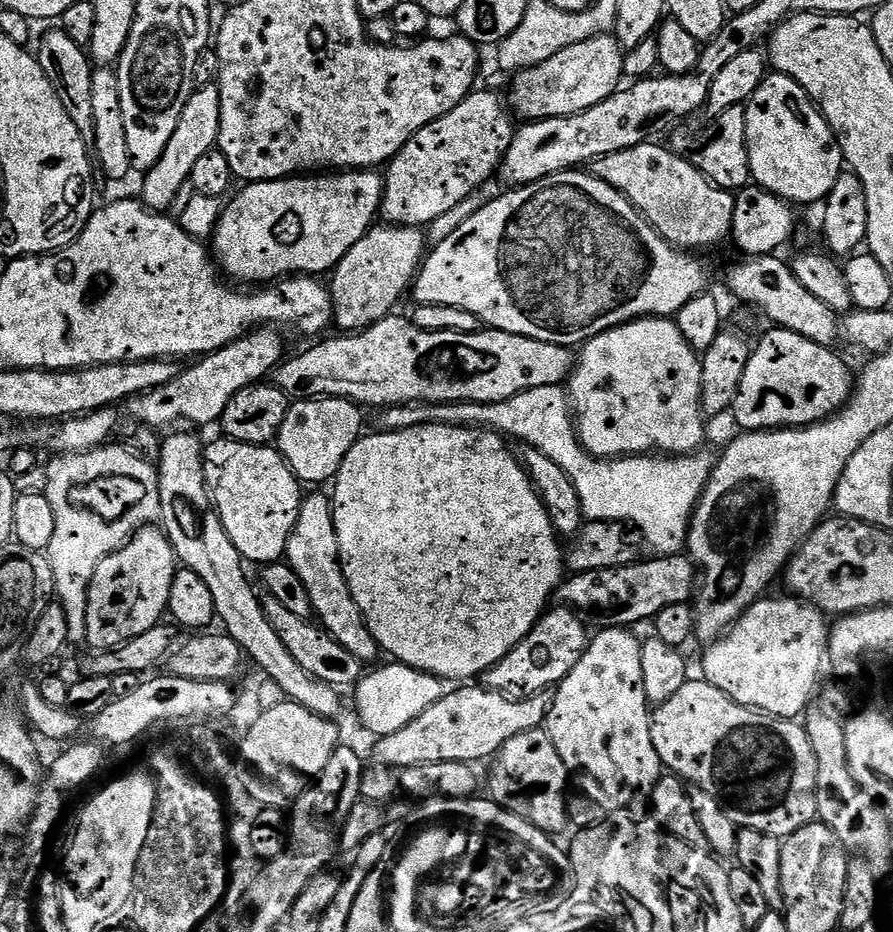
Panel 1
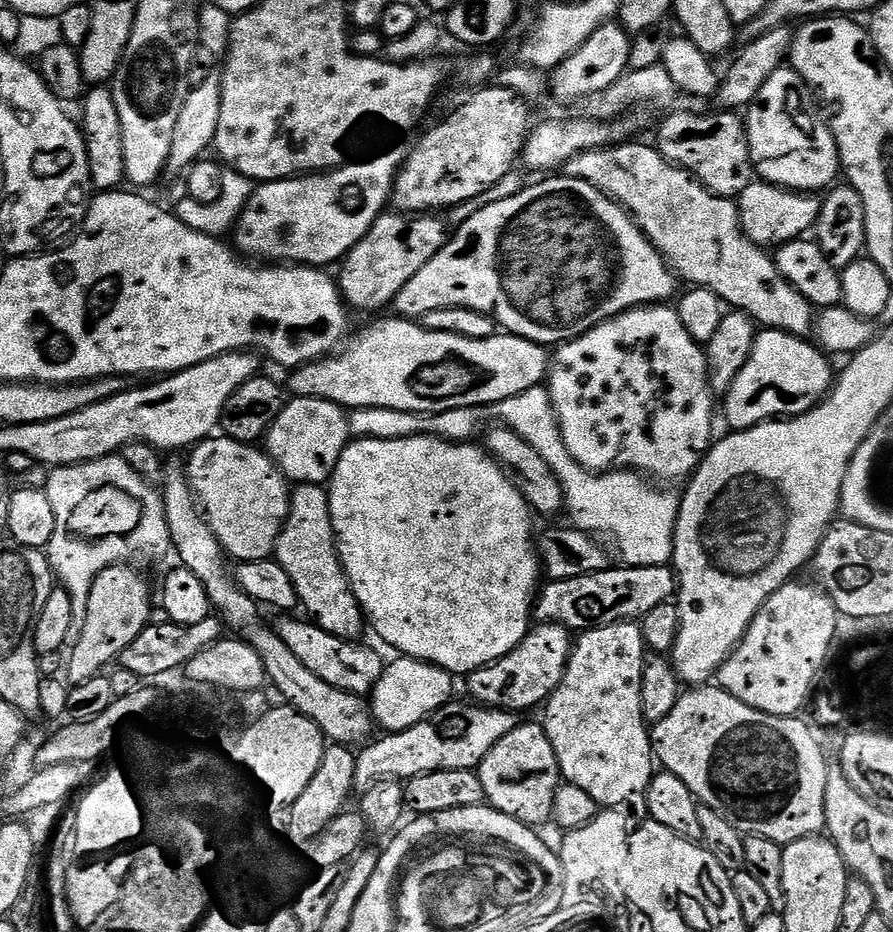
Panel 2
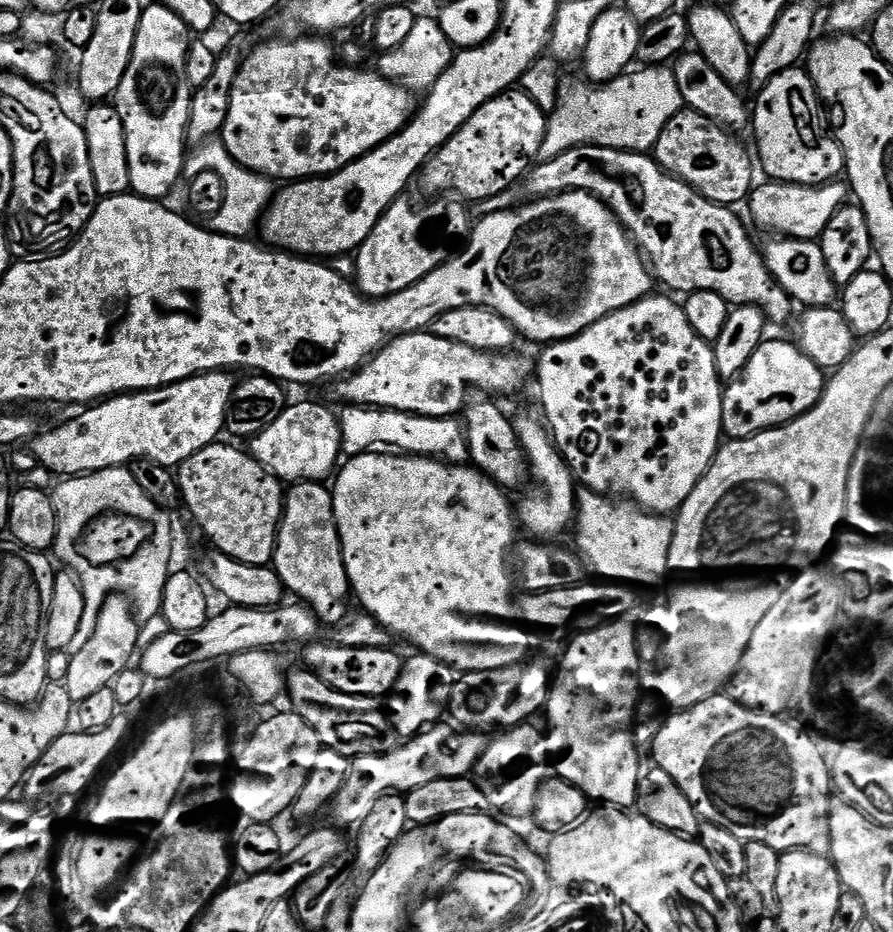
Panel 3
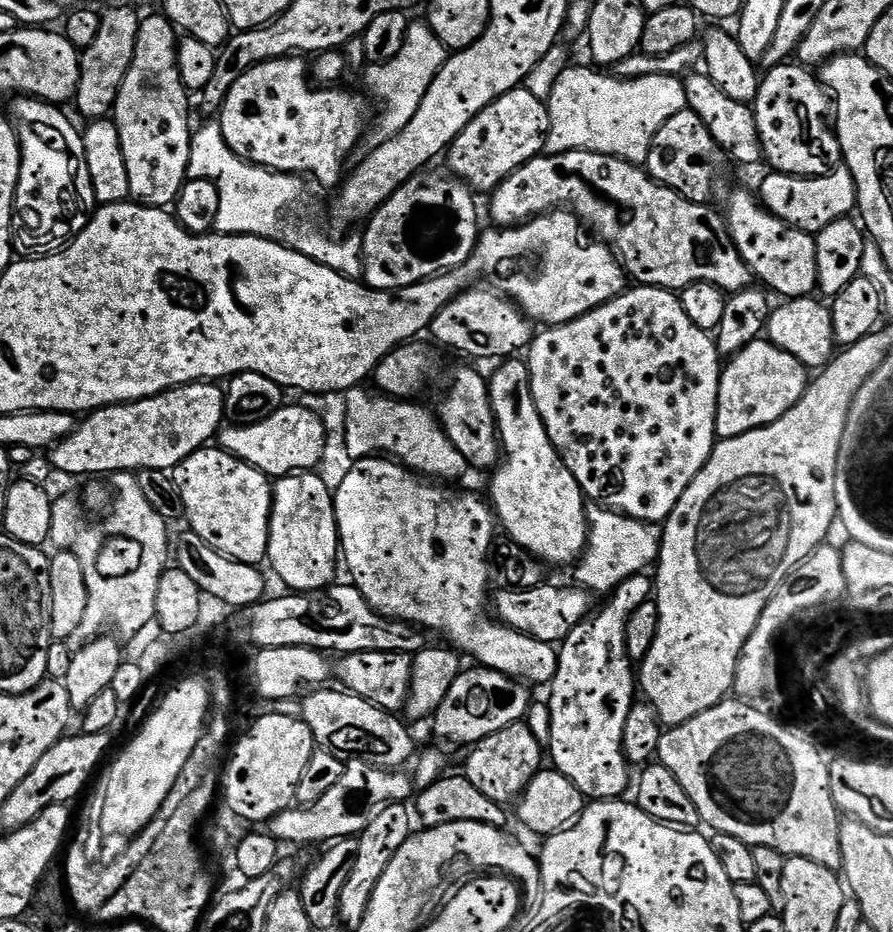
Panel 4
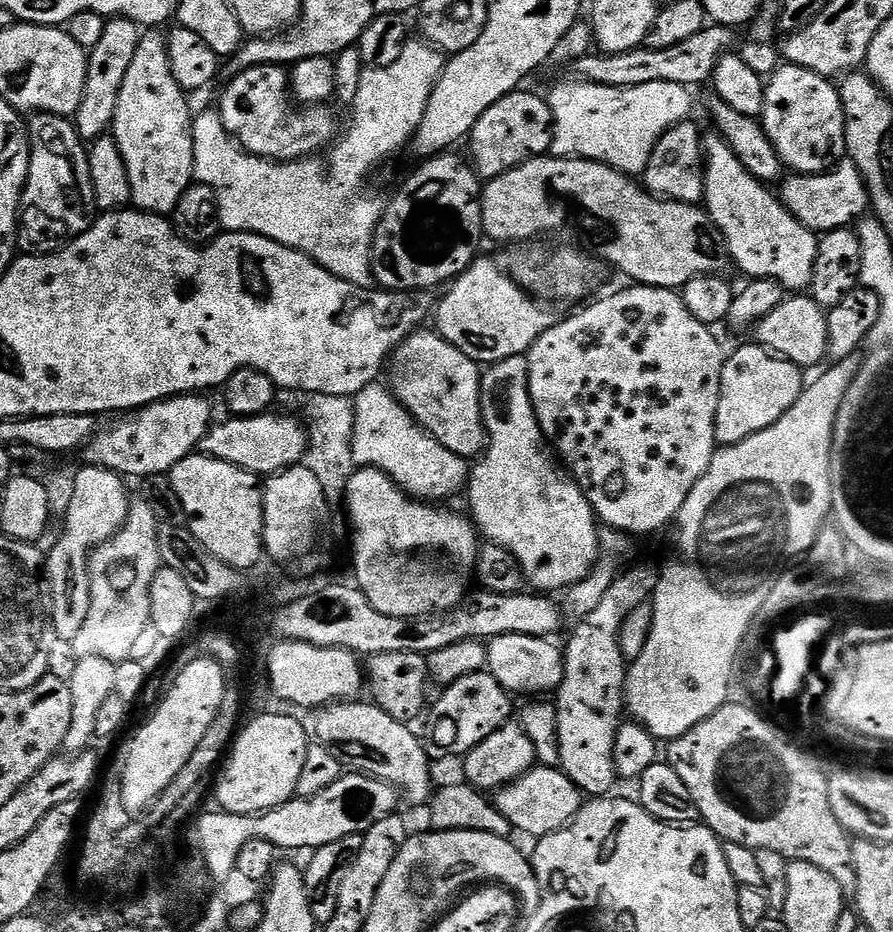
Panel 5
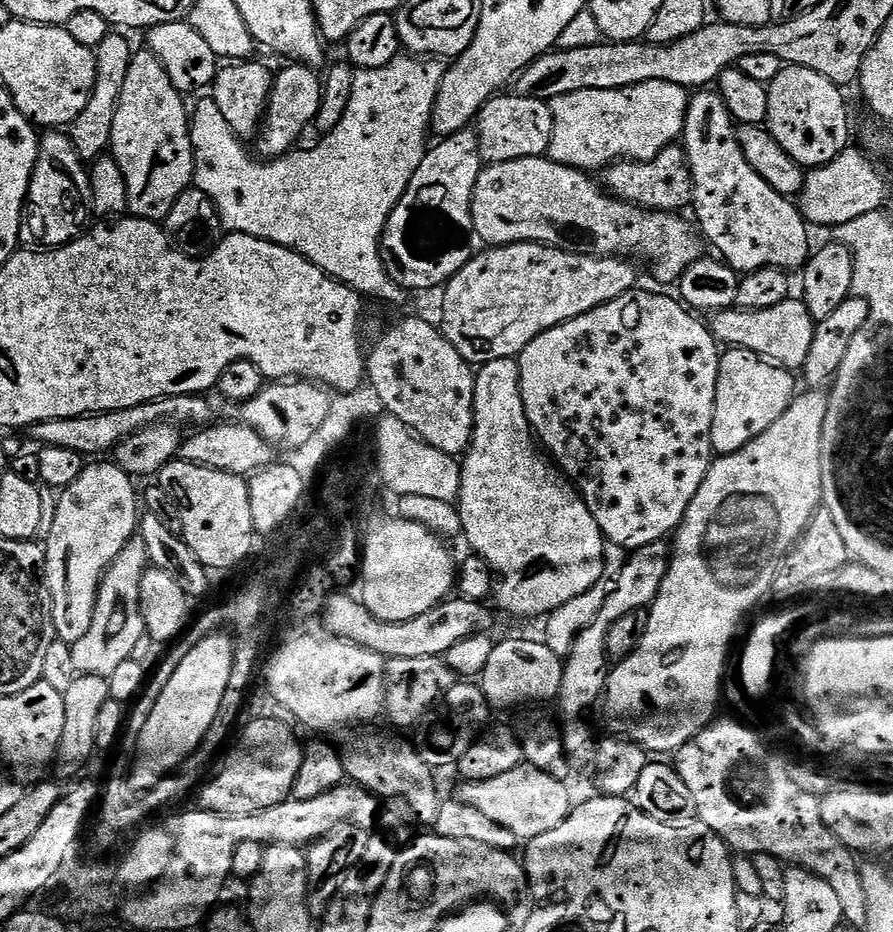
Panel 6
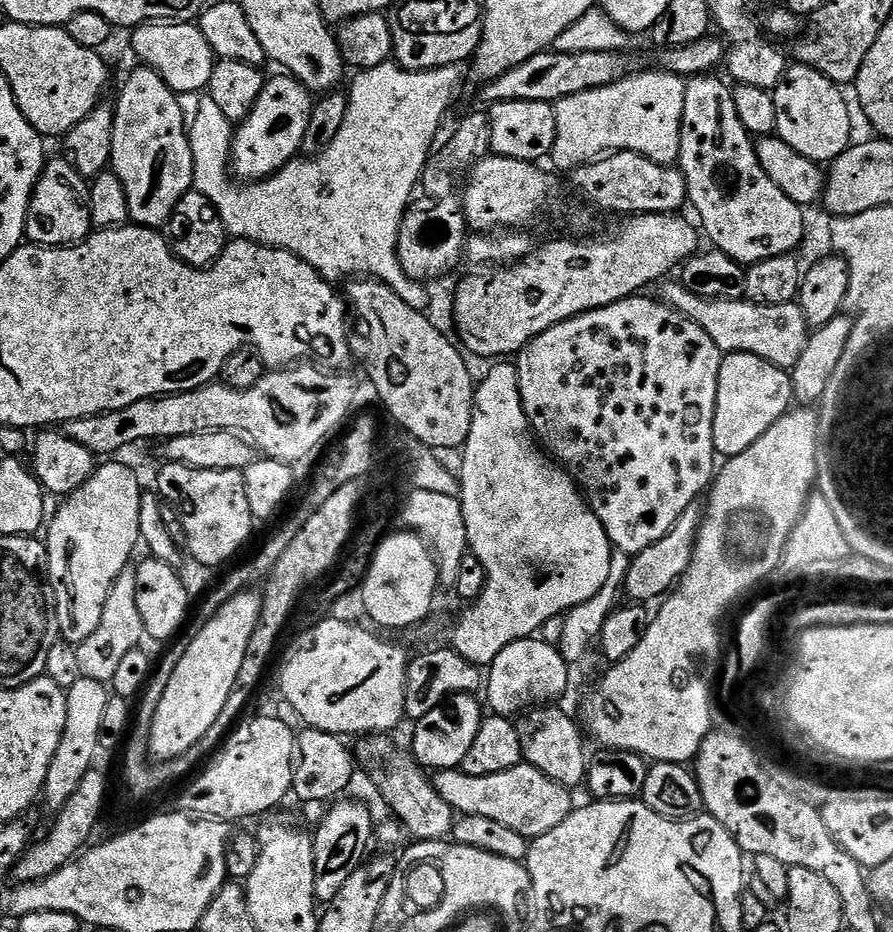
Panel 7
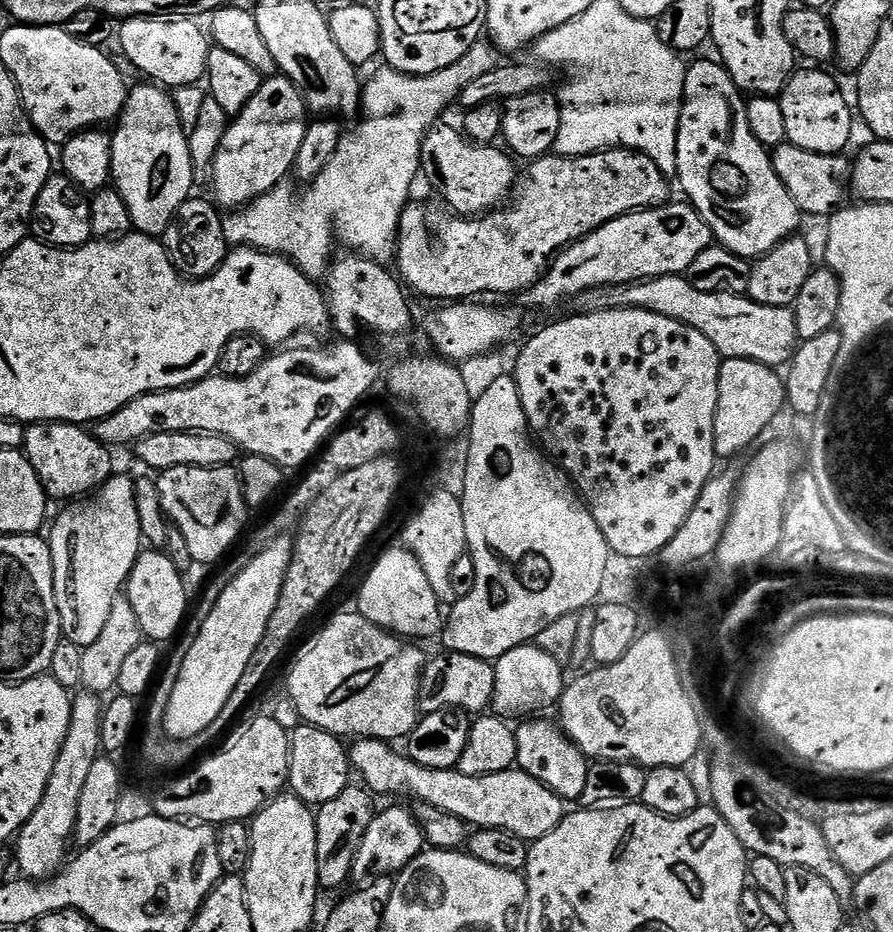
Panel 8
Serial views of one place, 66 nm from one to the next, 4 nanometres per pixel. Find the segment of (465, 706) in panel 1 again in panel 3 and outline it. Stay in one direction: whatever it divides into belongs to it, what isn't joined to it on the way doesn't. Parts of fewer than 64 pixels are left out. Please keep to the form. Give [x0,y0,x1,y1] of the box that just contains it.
[330,726,485,826]

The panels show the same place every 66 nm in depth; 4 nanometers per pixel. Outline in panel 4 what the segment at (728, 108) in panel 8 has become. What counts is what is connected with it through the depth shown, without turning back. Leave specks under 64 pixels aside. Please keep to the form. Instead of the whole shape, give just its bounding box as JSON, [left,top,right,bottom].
[726,192,818,298]

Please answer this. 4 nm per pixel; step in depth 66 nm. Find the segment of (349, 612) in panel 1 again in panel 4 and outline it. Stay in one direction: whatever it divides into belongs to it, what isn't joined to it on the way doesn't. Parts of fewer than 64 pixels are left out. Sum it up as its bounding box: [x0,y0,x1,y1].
[267,470,341,594]

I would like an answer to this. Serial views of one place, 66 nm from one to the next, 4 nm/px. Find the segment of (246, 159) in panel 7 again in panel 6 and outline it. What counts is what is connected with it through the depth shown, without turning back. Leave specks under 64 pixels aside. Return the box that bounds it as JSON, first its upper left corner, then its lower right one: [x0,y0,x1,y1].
[255,62,322,158]

